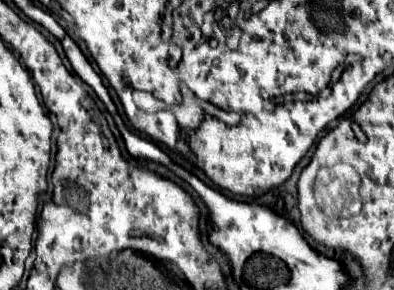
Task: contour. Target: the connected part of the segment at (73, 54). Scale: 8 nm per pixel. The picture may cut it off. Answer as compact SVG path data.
M69 36L63 38L63 50L65 50L65 56L69 58L75 74L77 74L82 81L95 88L100 87L100 84L103 85L99 74L91 68L91 64L87 62L87 58L85 58L83 52L79 50L79 46L77 46Z

